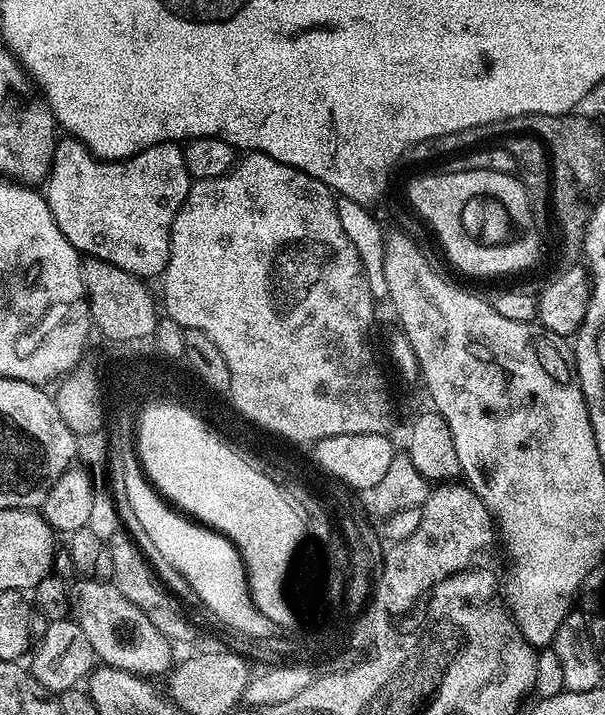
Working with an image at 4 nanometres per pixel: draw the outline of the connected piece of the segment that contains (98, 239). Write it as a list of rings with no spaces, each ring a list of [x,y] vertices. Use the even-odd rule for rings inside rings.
[[[75,138],[57,139],[52,155],[52,170],[46,181],[46,199],[50,214],[54,214],[58,230],[66,234],[77,252],[85,257],[96,256],[110,262],[132,276],[159,277],[168,264],[172,223],[190,187],[190,177],[184,161],[184,149],[179,143],[155,144],[129,160],[97,160],[88,145]]]

